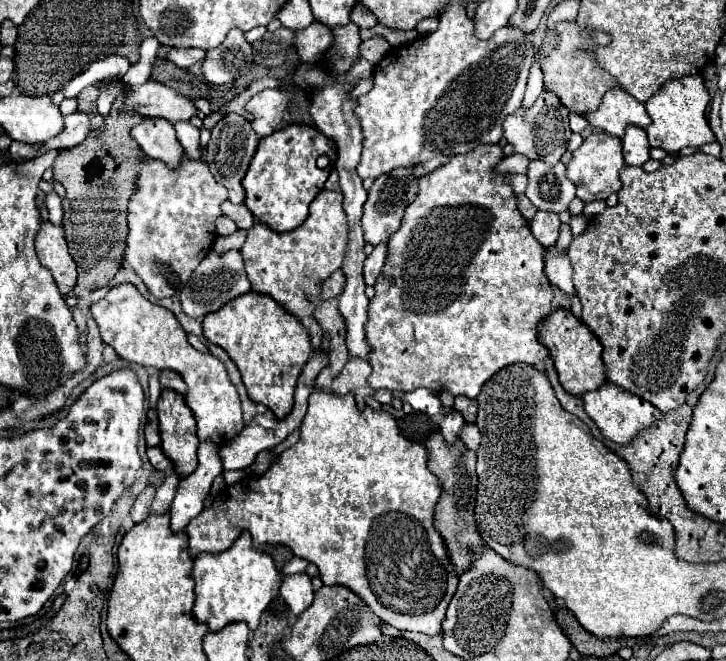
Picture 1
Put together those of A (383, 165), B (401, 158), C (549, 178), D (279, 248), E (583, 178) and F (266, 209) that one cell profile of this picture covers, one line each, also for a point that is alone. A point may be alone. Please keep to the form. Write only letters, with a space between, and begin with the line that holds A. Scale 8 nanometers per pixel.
A B
C
D
E
F

